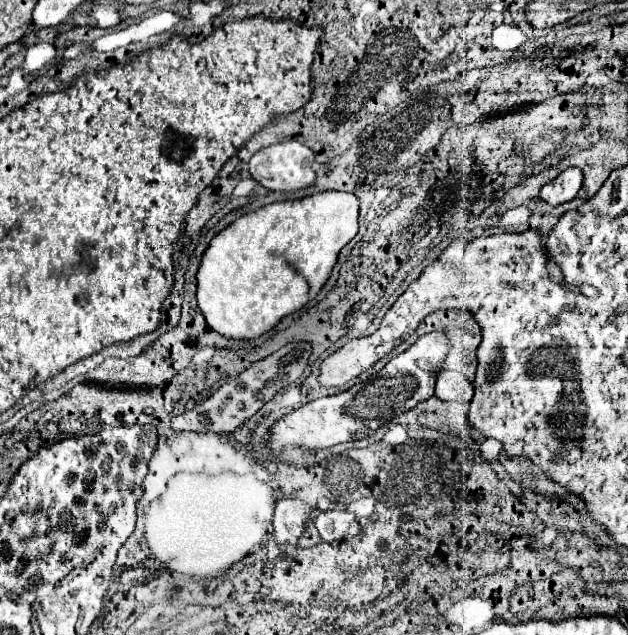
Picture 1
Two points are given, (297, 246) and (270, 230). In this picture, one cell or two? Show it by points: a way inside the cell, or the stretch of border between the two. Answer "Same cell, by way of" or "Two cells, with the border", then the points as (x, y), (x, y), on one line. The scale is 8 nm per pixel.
Same cell, by way of (287, 234)

